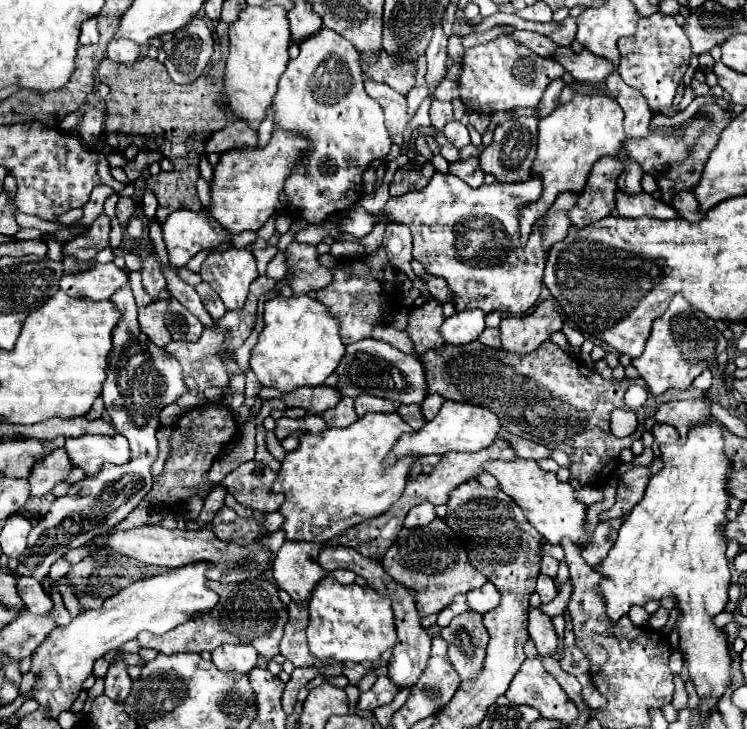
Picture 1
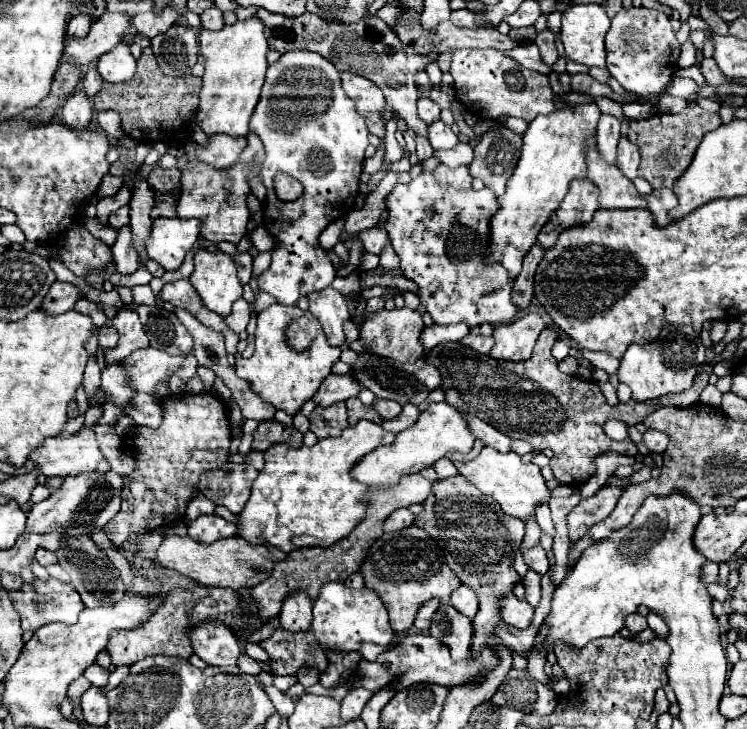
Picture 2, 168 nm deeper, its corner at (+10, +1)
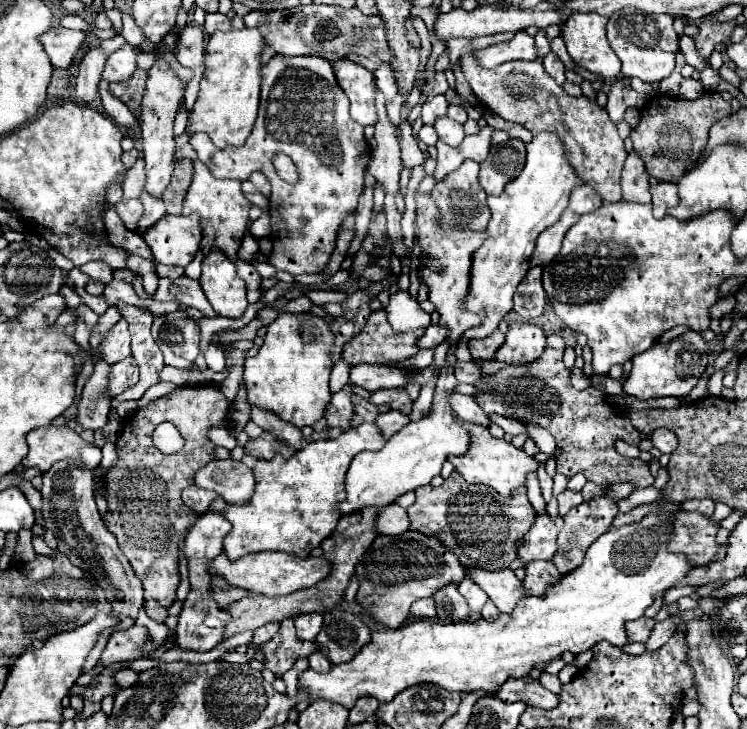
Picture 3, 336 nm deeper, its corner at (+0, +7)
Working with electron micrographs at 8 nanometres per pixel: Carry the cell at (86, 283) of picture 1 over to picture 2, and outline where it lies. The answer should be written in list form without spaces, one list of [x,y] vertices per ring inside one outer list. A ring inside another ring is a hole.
[[[55,281],[53,287],[49,289],[49,293],[45,295],[41,307],[45,307],[45,311],[49,313],[65,313],[69,309],[73,309],[73,305],[81,299],[81,291],[73,285],[73,283],[61,283]]]

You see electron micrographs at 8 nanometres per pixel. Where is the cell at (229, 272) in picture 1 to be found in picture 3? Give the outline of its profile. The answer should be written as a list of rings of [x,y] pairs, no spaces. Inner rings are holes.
[[[211,249],[203,259],[201,289],[215,313],[221,317],[237,319],[249,305],[245,283],[239,279],[235,263],[231,263],[219,249]]]

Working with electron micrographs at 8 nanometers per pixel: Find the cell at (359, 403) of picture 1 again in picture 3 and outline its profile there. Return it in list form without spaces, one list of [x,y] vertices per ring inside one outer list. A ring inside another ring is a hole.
[[[353,395],[353,405],[355,405],[355,415],[351,419],[351,427],[357,427],[361,423],[373,423],[375,417],[383,411],[383,407],[375,407],[359,395]]]

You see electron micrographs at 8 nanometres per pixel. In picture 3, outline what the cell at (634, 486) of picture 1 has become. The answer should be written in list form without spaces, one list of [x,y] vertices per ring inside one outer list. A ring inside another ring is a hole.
[[[595,497],[591,501],[583,501],[579,507],[573,507],[565,517],[565,525],[563,529],[559,531],[559,537],[557,537],[557,553],[553,557],[553,563],[557,567],[557,571],[561,573],[561,577],[569,575],[571,571],[575,571],[581,563],[583,563],[583,557],[585,557],[585,551],[587,547],[597,539],[601,537],[613,523],[615,515],[617,515],[617,505],[615,505],[615,499],[611,497]]]

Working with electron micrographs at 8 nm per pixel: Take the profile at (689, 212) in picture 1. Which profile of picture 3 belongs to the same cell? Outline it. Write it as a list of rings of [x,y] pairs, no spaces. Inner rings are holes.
[[[659,183],[651,187],[651,195],[653,195],[653,217],[655,219],[663,219],[665,211],[679,203],[677,185],[671,185],[671,183]]]

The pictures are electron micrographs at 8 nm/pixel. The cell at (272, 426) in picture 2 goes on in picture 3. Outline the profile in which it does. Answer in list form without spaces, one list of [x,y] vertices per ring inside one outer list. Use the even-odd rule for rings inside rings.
[[[261,433],[261,435],[263,437],[247,441],[247,445],[243,447],[245,455],[269,461],[275,457],[275,453],[283,455],[285,459],[289,459],[295,453],[295,449],[287,449],[287,445],[279,445],[279,441],[275,441],[275,437],[271,437],[271,433]]]

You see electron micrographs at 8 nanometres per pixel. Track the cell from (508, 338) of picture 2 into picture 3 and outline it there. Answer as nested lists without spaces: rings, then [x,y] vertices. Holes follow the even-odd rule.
[[[511,323],[505,343],[495,353],[497,361],[509,365],[525,365],[535,361],[545,349],[545,333],[533,323]]]

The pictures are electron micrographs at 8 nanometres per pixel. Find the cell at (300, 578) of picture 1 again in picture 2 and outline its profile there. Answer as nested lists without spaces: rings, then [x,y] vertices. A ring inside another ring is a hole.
[[[293,591],[285,597],[281,607],[281,627],[289,631],[307,631],[311,623],[311,599],[303,591]]]

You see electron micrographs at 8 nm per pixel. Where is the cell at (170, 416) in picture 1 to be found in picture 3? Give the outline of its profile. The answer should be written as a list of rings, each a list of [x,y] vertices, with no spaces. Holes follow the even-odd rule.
[[[97,363],[91,377],[87,379],[81,401],[79,401],[79,413],[75,421],[83,429],[101,429],[107,423],[109,415],[109,403],[111,399],[107,397],[107,373],[109,365],[107,363]]]

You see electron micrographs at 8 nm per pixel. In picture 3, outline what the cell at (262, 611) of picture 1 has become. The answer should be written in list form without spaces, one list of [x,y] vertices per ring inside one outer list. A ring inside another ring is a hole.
[[[133,625],[123,631],[115,631],[101,655],[101,665],[117,663],[117,661],[133,661],[141,655],[147,655],[155,645],[149,641],[149,633],[145,627]]]

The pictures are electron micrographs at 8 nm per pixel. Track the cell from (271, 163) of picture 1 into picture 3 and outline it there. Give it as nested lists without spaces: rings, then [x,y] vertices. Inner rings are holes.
[[[195,161],[195,175],[191,189],[185,195],[183,203],[183,215],[197,213],[201,217],[201,227],[203,227],[203,241],[201,241],[201,251],[207,255],[209,249],[217,247],[221,249],[231,261],[237,259],[237,251],[241,245],[241,239],[245,235],[245,223],[249,219],[249,201],[241,193],[241,181],[231,181],[231,179],[217,179],[209,173],[209,169],[201,163]]]

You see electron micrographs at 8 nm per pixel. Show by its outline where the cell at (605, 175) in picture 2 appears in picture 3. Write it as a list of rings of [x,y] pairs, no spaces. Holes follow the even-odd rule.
[[[463,55],[463,73],[473,93],[484,107],[501,115],[505,121],[517,123],[529,129],[533,135],[551,131],[559,135],[567,159],[577,177],[597,189],[605,203],[621,201],[621,171],[625,163],[623,139],[617,135],[615,125],[607,117],[607,111],[585,97],[571,97],[551,81],[541,61],[509,61],[495,69],[479,69],[471,55]]]

